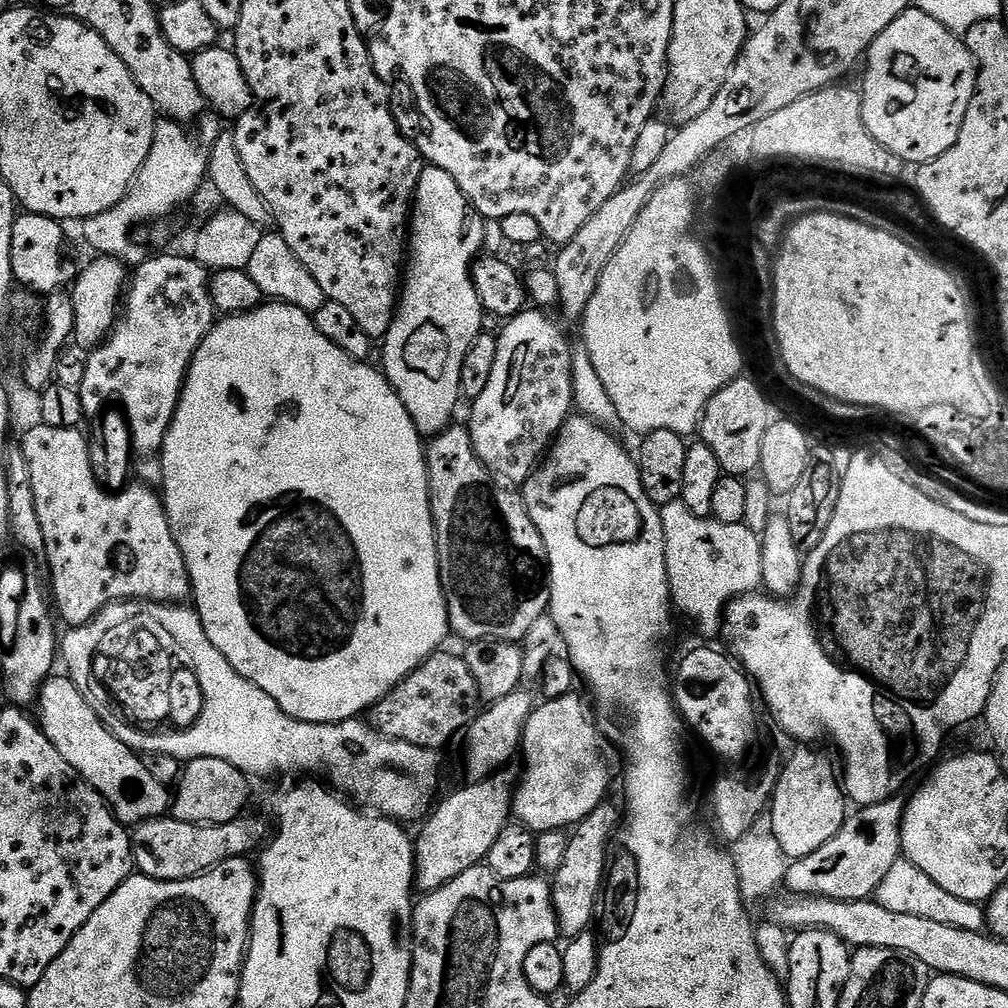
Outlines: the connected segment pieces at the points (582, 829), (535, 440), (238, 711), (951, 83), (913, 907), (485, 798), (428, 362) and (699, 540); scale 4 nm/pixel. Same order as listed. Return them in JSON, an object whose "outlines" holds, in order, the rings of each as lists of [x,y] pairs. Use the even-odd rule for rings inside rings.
{"outlines":[[[[605,802],[599,804],[583,822],[571,829],[566,846],[566,858],[562,858],[562,866],[558,866],[558,870],[550,880],[552,901],[561,937],[580,936],[583,932],[589,931],[597,919],[598,901],[602,896],[602,885],[606,880],[606,865],[610,860],[608,839],[611,838],[612,831],[614,831],[613,836],[617,831],[616,823],[619,820],[621,823],[621,809],[619,812],[612,802]]],[[[525,310],[511,317],[498,332],[498,358],[490,382],[476,400],[471,401],[472,413],[466,427],[472,435],[472,445],[493,480],[501,486],[523,486],[551,449],[560,427],[573,415],[572,350],[568,336],[544,310]]],[[[162,602],[156,612],[160,612],[160,624],[164,624],[164,628],[180,628],[177,646],[181,653],[185,652],[192,659],[190,668],[196,673],[204,695],[201,716],[193,725],[183,730],[169,730],[161,736],[151,736],[148,733],[151,731],[137,726],[123,711],[112,712],[112,693],[108,688],[96,692],[96,686],[101,681],[88,680],[88,660],[80,660],[80,656],[76,656],[76,644],[92,644],[92,640],[107,641],[113,635],[112,624],[120,620],[120,612],[102,610],[92,620],[92,628],[88,628],[88,632],[76,632],[76,636],[69,636],[66,631],[63,633],[68,640],[68,654],[62,658],[68,666],[66,675],[72,679],[74,686],[78,686],[86,702],[90,702],[90,710],[102,718],[102,726],[112,731],[118,742],[126,742],[126,746],[141,754],[161,752],[181,762],[222,758],[222,762],[230,762],[230,766],[249,778],[296,776],[299,772],[326,774],[337,791],[381,816],[409,822],[421,821],[427,815],[434,802],[432,798],[438,788],[442,768],[437,749],[391,739],[360,718],[338,724],[295,720],[281,710],[278,702],[274,702],[266,690],[242,678],[242,674],[238,674],[234,666],[226,662],[222,650],[218,650],[218,646],[206,638],[206,630],[195,607],[180,602]]],[[[913,6],[898,14],[898,18],[874,38],[866,53],[867,64],[860,101],[868,133],[908,166],[919,166],[946,154],[946,150],[954,146],[958,130],[962,130],[962,118],[966,118],[966,110],[970,110],[970,98],[974,98],[976,89],[976,57],[963,39]]],[[[907,858],[896,860],[894,866],[890,866],[874,899],[894,914],[915,914],[917,918],[930,918],[930,922],[942,922],[942,926],[954,926],[958,930],[971,932],[984,932],[986,928],[986,912],[977,901],[954,898],[950,890],[942,890],[942,886],[938,886],[930,874],[922,874],[922,870],[918,870],[918,866],[914,866]]],[[[501,769],[481,781],[473,781],[452,793],[425,819],[419,836],[415,837],[415,887],[427,894],[452,881],[458,874],[477,867],[487,859],[498,834],[511,817],[516,777]],[[513,782],[513,784],[512,784]]],[[[431,166],[422,170],[410,217],[406,271],[396,315],[382,341],[382,371],[424,438],[453,427],[456,407],[462,404],[462,362],[486,328],[486,313],[472,281],[472,266],[484,244],[484,227],[484,217],[473,209],[446,170]]],[[[680,499],[663,505],[660,517],[666,550],[667,578],[675,609],[693,620],[699,634],[706,639],[703,641],[715,641],[712,639],[721,635],[723,611],[729,602],[739,596],[755,593],[763,585],[760,537],[743,523],[720,523],[711,517],[696,515]]]]}

